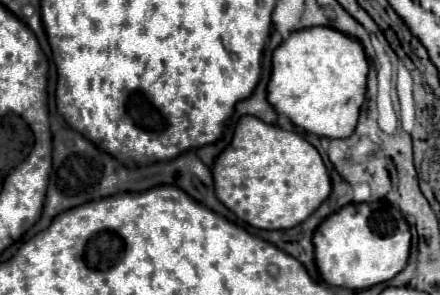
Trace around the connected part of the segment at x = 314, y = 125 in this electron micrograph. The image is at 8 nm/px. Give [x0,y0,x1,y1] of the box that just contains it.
[268,25,368,139]

